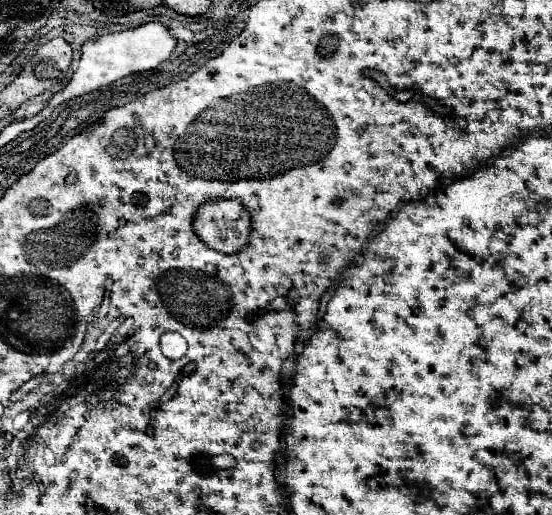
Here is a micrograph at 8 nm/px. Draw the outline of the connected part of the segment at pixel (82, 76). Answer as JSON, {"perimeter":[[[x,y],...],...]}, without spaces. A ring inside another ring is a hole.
{"perimeter":[[[149,22],[149,24],[143,24],[139,28],[133,28],[133,30],[123,30],[123,32],[117,32],[117,34],[107,34],[107,36],[99,36],[99,38],[91,38],[83,44],[81,48],[81,60],[79,60],[79,68],[75,70],[73,78],[69,80],[69,84],[59,90],[57,94],[53,94],[53,98],[49,100],[47,108],[37,114],[31,122],[19,122],[21,124],[21,130],[31,130],[35,124],[43,122],[49,118],[49,114],[63,102],[69,102],[71,98],[77,98],[77,96],[83,96],[87,92],[93,92],[93,90],[99,90],[103,86],[109,86],[129,74],[137,74],[137,72],[145,72],[145,70],[153,70],[157,68],[163,60],[169,58],[169,54],[173,52],[177,40],[167,32],[167,28],[159,22]]]}

